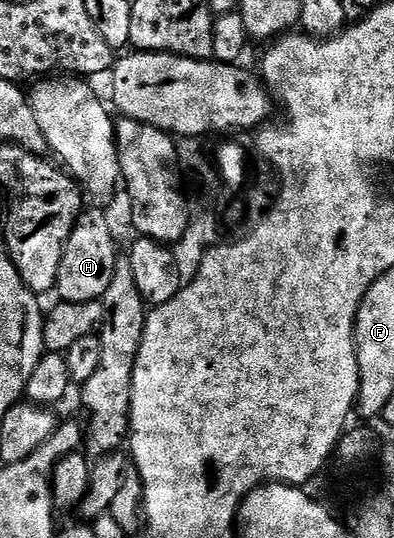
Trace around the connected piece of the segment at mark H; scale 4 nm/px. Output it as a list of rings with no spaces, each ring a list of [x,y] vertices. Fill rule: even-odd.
[[[87,208],[75,223],[64,247],[60,275],[54,284],[57,296],[72,303],[101,301],[104,291],[108,291],[108,283],[112,283],[112,275],[118,269],[119,260],[118,245],[114,242],[114,229],[109,219],[98,209]]]

